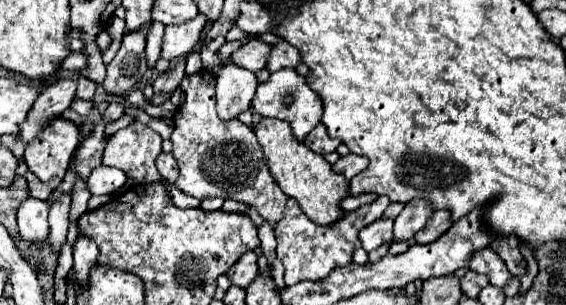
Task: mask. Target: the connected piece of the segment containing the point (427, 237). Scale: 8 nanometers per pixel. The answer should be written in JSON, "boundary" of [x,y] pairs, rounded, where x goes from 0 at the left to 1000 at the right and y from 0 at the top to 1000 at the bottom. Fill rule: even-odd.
{"boundary":[[[772,689],[765,695],[765,708],[754,721],[751,748],[740,754],[733,767],[733,793],[737,800],[758,800],[769,793],[779,767],[786,767],[797,748],[797,702],[790,702],[790,689]]]}

